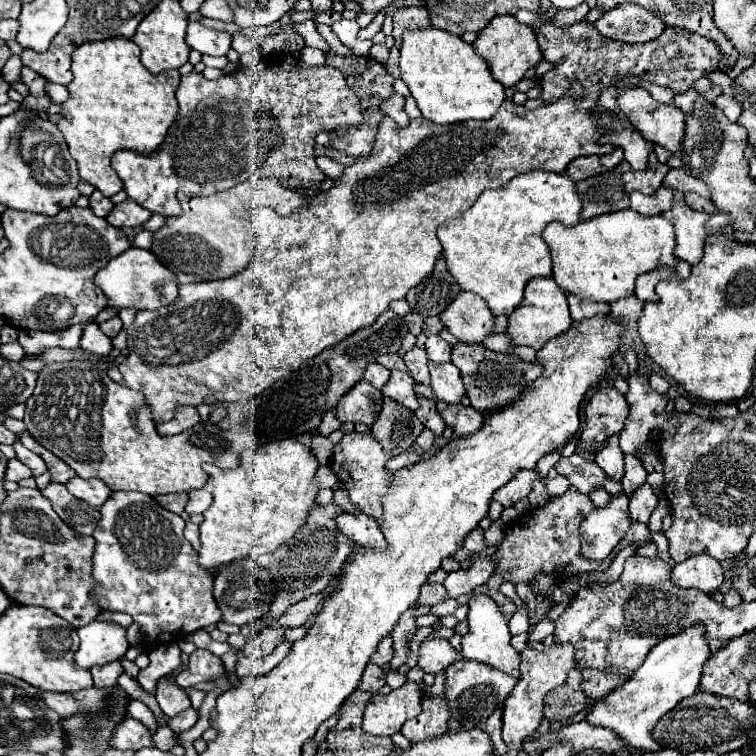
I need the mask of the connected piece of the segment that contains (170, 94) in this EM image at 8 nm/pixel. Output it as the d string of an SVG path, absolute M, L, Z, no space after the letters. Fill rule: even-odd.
M108 38L98 42L84 42L80 44L72 54L72 74L74 80L68 84L68 100L62 104L64 120L58 122L58 128L64 134L64 140L70 148L70 154L78 160L80 178L94 184L102 194L112 196L122 190L122 180L110 166L110 158L118 150L132 150L138 154L150 154L154 152L172 122L178 114L178 102L176 102L176 88L180 82L178 70L166 70L162 74L148 72L140 62L140 50L138 46L128 38Z

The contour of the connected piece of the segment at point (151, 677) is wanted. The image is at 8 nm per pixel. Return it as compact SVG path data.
M176 644L158 646L150 652L150 664L140 670L138 682L146 692L156 690L156 682L180 666L180 648Z

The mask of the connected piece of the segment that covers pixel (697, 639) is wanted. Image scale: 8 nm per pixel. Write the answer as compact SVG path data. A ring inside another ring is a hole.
M694 624L676 636L660 640L656 646L650 648L648 658L630 676L630 682L618 686L618 690L614 690L610 696L598 702L598 706L594 706L586 720L590 724L612 728L616 734L620 734L620 738L624 738L624 744L630 748L646 752L658 750L660 746L650 738L654 722L658 722L658 718L672 710L680 700L688 698L698 690L702 666L712 656L704 634L706 628L702 624Z

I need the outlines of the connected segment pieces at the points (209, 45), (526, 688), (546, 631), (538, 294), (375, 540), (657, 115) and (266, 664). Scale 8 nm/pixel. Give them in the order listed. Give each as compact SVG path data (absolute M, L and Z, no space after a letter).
M198 20L188 24L186 30L186 42L192 50L198 50L200 54L210 54L210 56L226 56L230 50L232 36L228 32L216 30L202 26Z
M554 642L552 646L546 646L544 650L532 650L526 648L522 652L522 664L520 664L520 680L516 688L510 692L510 696L504 702L504 728L502 728L502 738L508 744L508 752L518 754L522 744L534 734L534 730L542 722L542 702L550 690L556 686L562 686L566 682L566 676L570 670L580 668L574 660L574 646L570 642L558 644Z
M548 612L532 626L532 630L530 630L530 640L544 640L546 636L550 636L554 632L554 620L550 620L548 618Z
M552 276L532 278L526 284L524 300L520 302L520 308L516 308L508 316L508 332L514 338L514 344L516 346L532 346L536 350L540 350L548 340L566 334L566 330L570 326L572 326L572 318L568 312L566 292L556 284L556 280Z
M344 512L336 518L336 524L358 546L366 546L366 548L374 548L374 550L386 550L386 546L388 546L378 522L366 514L358 516L358 514Z
M626 86L618 96L618 106L646 140L676 152L684 134L684 114L674 104L656 102L648 90Z
M286 640L272 654L268 654L266 658L250 660L248 656L240 656L238 662L236 662L236 672L238 672L240 678L246 678L246 676L264 676L270 670L274 670L286 658L286 654L290 652L290 648L292 648L292 642Z

